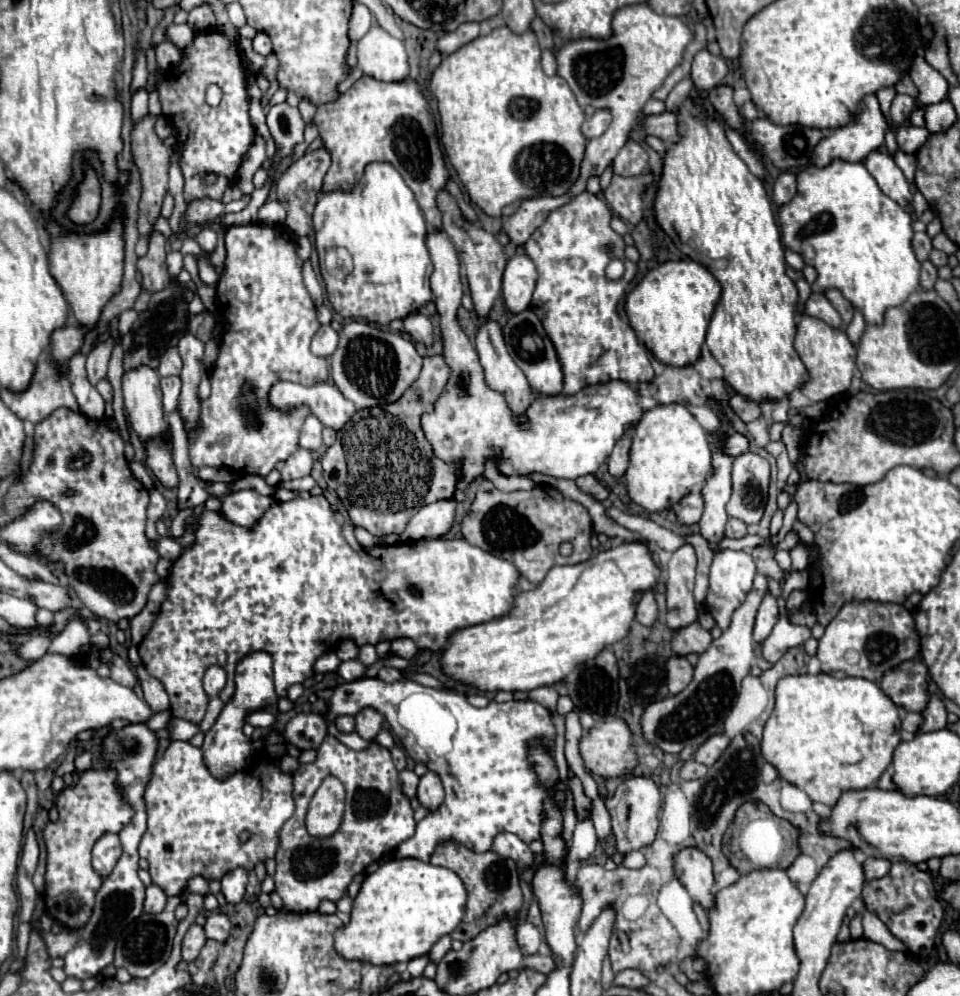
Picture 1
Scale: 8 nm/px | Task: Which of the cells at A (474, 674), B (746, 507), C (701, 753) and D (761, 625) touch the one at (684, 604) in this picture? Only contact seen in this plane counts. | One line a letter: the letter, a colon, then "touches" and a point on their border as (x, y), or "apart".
A: touches (662, 576)
B: apart
C: apart
D: apart

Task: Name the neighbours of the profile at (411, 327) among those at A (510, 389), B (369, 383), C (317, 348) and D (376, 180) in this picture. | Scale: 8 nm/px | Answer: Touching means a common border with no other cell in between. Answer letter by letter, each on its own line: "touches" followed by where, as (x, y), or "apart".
A: apart
B: touches (409, 337)
C: apart
D: touches (408, 314)

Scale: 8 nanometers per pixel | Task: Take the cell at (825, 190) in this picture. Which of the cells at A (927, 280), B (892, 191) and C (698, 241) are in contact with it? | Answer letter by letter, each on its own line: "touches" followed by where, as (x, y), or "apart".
A: touches (919, 275)
B: touches (882, 191)
C: touches (779, 230)

